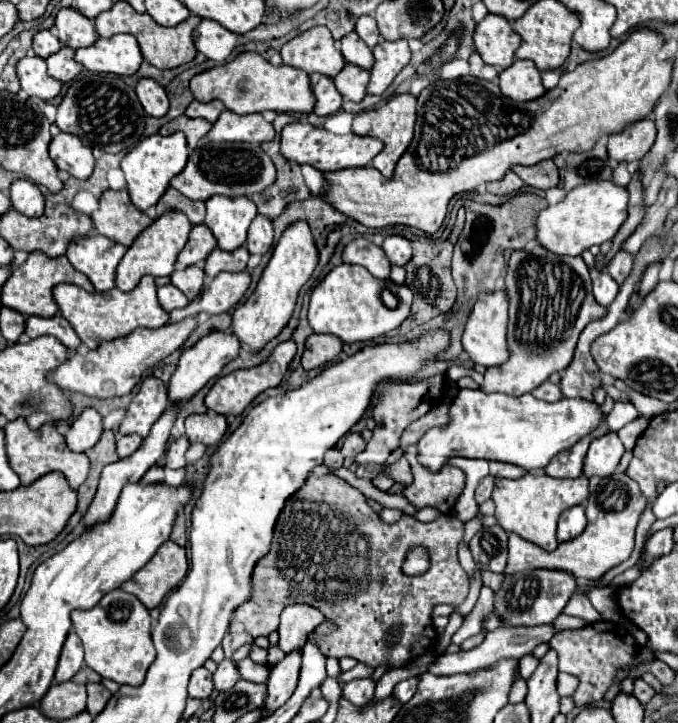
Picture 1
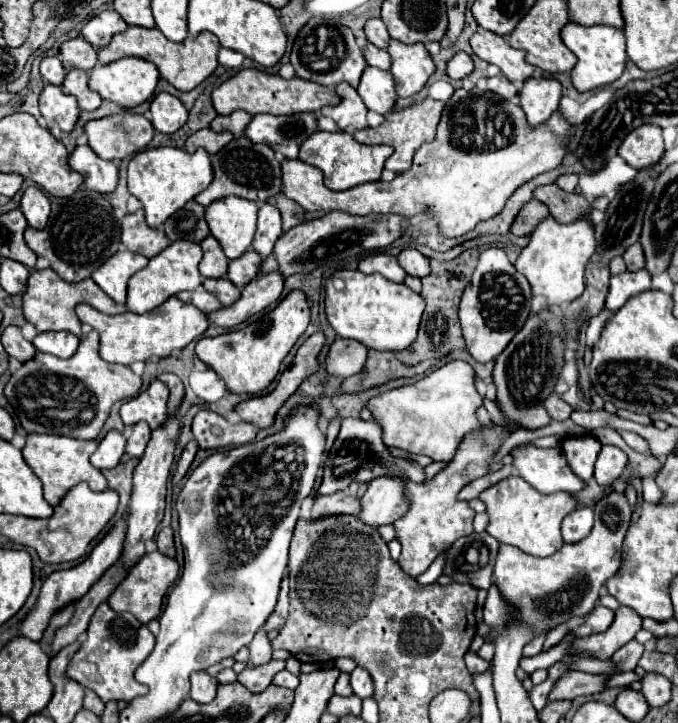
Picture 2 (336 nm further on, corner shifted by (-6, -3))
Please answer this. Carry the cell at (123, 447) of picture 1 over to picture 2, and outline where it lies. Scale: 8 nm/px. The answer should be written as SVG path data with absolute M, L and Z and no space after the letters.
M138 422L134 426L134 432L132 436L128 438L128 444L126 444L126 452L132 456L132 458L140 458L146 450L146 444L150 440L150 428L146 426L146 422Z

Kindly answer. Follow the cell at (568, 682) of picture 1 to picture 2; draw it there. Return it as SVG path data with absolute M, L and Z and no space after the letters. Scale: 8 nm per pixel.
M634 671L616 673L606 681L605 688L626 687L632 682L640 680L641 678Z

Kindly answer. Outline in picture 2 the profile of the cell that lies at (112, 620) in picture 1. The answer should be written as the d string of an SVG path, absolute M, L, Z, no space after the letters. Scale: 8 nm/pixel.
M102 602L96 608L86 634L88 638L82 642L80 650L70 660L68 676L82 686L94 690L104 702L130 702L132 698L144 696L148 688L134 680L134 672L154 650L154 634L146 628L146 624L138 622L130 612L114 612L106 602Z

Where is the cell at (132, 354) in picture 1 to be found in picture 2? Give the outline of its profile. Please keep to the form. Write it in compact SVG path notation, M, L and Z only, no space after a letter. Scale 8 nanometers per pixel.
M266 274L254 278L250 284L244 286L242 296L232 304L224 306L220 310L214 310L206 314L208 322L222 328L232 328L242 322L246 322L250 316L266 310L270 304L274 304L284 288L284 278L280 274Z

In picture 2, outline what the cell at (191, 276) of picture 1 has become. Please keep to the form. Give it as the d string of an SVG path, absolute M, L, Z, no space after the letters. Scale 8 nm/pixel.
M208 278L208 280L202 282L202 286L204 286L210 294L214 294L214 296L220 300L222 306L230 306L230 304L240 296L240 290L238 290L228 278L216 278L216 280Z

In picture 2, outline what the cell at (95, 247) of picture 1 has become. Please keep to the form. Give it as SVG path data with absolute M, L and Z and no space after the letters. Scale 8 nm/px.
M120 250L110 256L100 268L92 272L92 280L118 304L126 302L126 282L128 278L148 264L146 256L130 250Z

